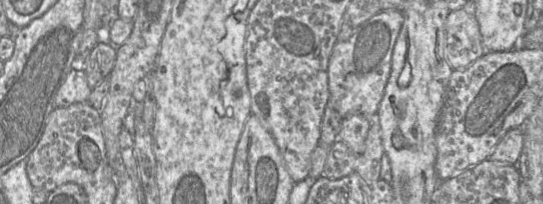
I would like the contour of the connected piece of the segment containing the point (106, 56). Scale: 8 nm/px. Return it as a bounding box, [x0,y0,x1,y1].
[84,42,117,88]

